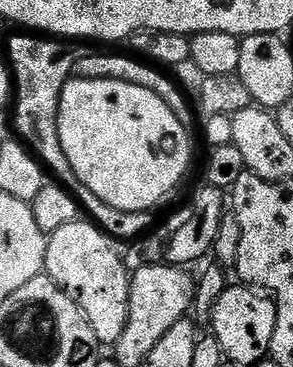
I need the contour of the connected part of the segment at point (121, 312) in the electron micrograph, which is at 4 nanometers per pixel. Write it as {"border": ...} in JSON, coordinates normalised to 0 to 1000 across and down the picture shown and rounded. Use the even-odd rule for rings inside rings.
{"border":[[[266,602],[242,613],[215,613],[215,624],[188,624],[188,635],[164,643],[160,689],[154,692],[150,747],[201,777],[283,842],[311,896],[324,896],[324,918],[348,940],[396,940],[406,918],[420,918],[420,896],[433,886],[440,861],[440,763],[444,730],[427,730],[413,695],[396,684],[389,654],[375,651],[328,608],[314,602]]]}

